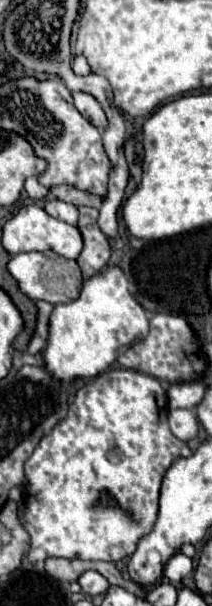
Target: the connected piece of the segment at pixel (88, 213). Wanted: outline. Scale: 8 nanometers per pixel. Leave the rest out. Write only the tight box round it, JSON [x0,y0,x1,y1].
[77,207,111,279]

